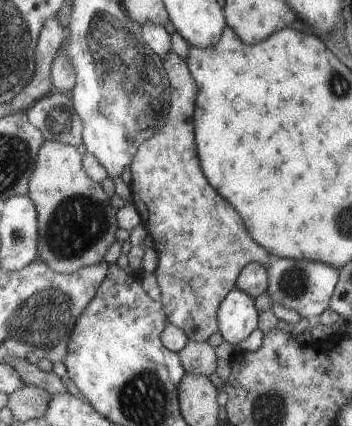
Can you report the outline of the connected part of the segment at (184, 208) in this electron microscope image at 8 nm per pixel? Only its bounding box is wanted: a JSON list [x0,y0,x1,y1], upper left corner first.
[130,51,275,342]

